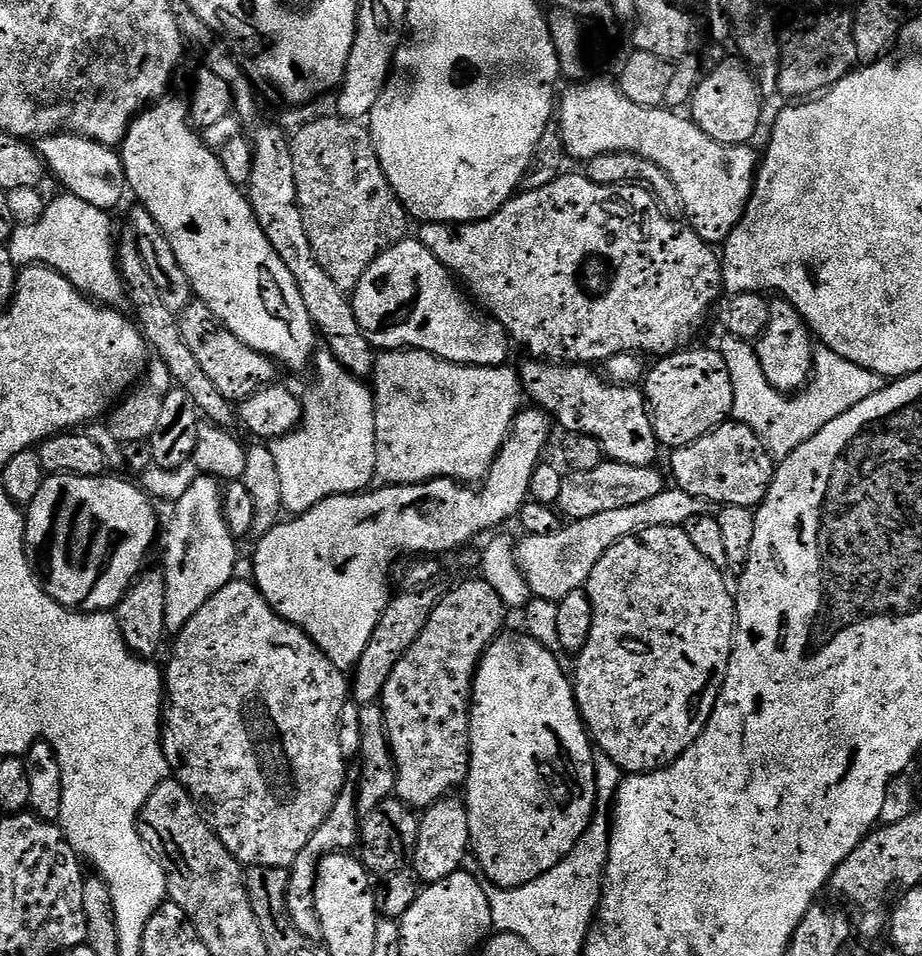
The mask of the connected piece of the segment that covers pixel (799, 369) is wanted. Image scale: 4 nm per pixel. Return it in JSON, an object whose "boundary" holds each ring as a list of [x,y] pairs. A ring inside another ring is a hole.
{"boundary":[[[783,298],[771,301],[770,322],[766,324],[766,330],[760,339],[755,341],[754,347],[758,366],[762,366],[762,374],[766,374],[766,382],[770,382],[774,390],[796,394],[808,385],[808,379],[812,376],[814,337],[812,329],[790,301]]]}

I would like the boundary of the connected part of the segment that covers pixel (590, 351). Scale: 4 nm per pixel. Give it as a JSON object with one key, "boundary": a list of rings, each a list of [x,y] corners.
{"boundary":[[[561,174],[557,180],[550,182],[550,186],[542,186],[538,190],[524,190],[519,194],[512,197],[511,200],[507,200],[500,209],[498,209],[494,215],[486,217],[484,220],[473,220],[471,224],[433,224],[431,222],[424,222],[419,225],[420,233],[418,233],[418,239],[422,246],[426,246],[426,250],[430,250],[430,254],[434,254],[434,258],[438,258],[438,262],[442,262],[442,266],[446,266],[448,271],[453,276],[459,278],[462,281],[463,287],[467,289],[469,293],[474,297],[475,303],[479,305],[481,309],[487,315],[491,316],[493,320],[508,331],[509,337],[513,341],[516,340],[522,347],[528,351],[527,355],[534,360],[542,360],[545,362],[551,362],[553,364],[570,364],[573,366],[596,366],[596,363],[607,362],[611,356],[617,356],[618,354],[626,354],[631,352],[633,354],[645,354],[649,352],[652,358],[663,358],[665,356],[672,355],[673,352],[679,352],[691,345],[692,340],[700,331],[704,328],[704,323],[708,320],[708,315],[712,312],[712,307],[716,304],[716,299],[722,296],[722,289],[726,281],[726,273],[722,267],[721,257],[718,255],[717,249],[713,245],[706,243],[702,238],[698,238],[698,234],[692,228],[688,227],[687,223],[681,222],[679,219],[673,218],[664,211],[659,199],[652,195],[652,191],[647,186],[639,182],[625,182],[623,184],[599,184],[594,182],[586,174],[580,174],[580,176],[568,176],[569,174]]]}

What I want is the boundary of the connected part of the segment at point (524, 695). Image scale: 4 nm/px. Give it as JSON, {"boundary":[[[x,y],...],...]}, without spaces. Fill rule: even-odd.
{"boundary":[[[501,634],[493,640],[492,645],[484,652],[476,667],[476,680],[472,683],[472,729],[470,730],[470,746],[472,757],[468,767],[468,779],[466,789],[466,803],[468,805],[468,817],[470,818],[470,834],[472,835],[471,851],[474,853],[474,860],[480,863],[480,868],[492,879],[491,883],[497,888],[517,888],[523,884],[534,882],[542,874],[546,874],[582,838],[582,834],[590,825],[592,817],[596,814],[596,767],[592,761],[594,745],[589,737],[588,729],[584,727],[584,719],[576,709],[576,693],[573,681],[569,673],[564,672],[556,660],[556,653],[540,644],[534,637],[527,634],[520,636],[508,636]]]}

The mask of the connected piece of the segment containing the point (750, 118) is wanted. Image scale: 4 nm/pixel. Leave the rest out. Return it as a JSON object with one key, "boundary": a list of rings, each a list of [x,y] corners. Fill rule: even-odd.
{"boundary":[[[729,62],[711,69],[701,79],[699,86],[692,93],[690,119],[718,142],[748,144],[760,128],[760,99],[760,87],[747,67],[740,62]]]}

